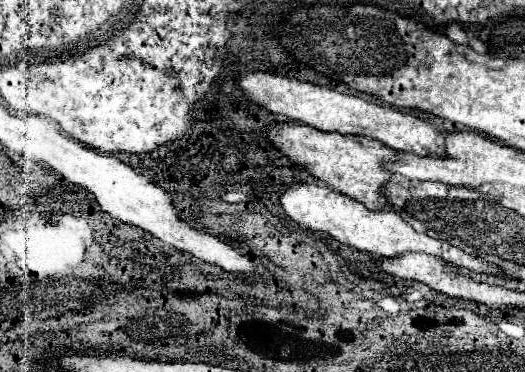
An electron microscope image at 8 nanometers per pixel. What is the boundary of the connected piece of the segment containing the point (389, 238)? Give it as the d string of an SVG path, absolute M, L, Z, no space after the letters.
M291 184L283 190L281 198L279 198L283 210L287 212L287 216L291 216L293 222L297 222L303 228L309 230L317 230L317 232L325 232L329 236L333 236L335 240L339 240L341 244L353 246L357 250L369 252L371 256L397 256L401 252L425 252L425 254L433 254L437 258L443 258L445 262L457 264L457 266L465 266L469 270L479 270L479 272L487 272L487 274L497 274L503 276L503 272L499 268L495 268L493 264L485 264L483 260L477 260L469 254L465 254L459 248L453 248L447 242L435 240L435 238L409 238L409 232L415 232L399 214L395 216L395 212L391 208L383 208L383 210L369 210L363 204L351 200L349 196L343 196L327 186L319 186L319 184Z

